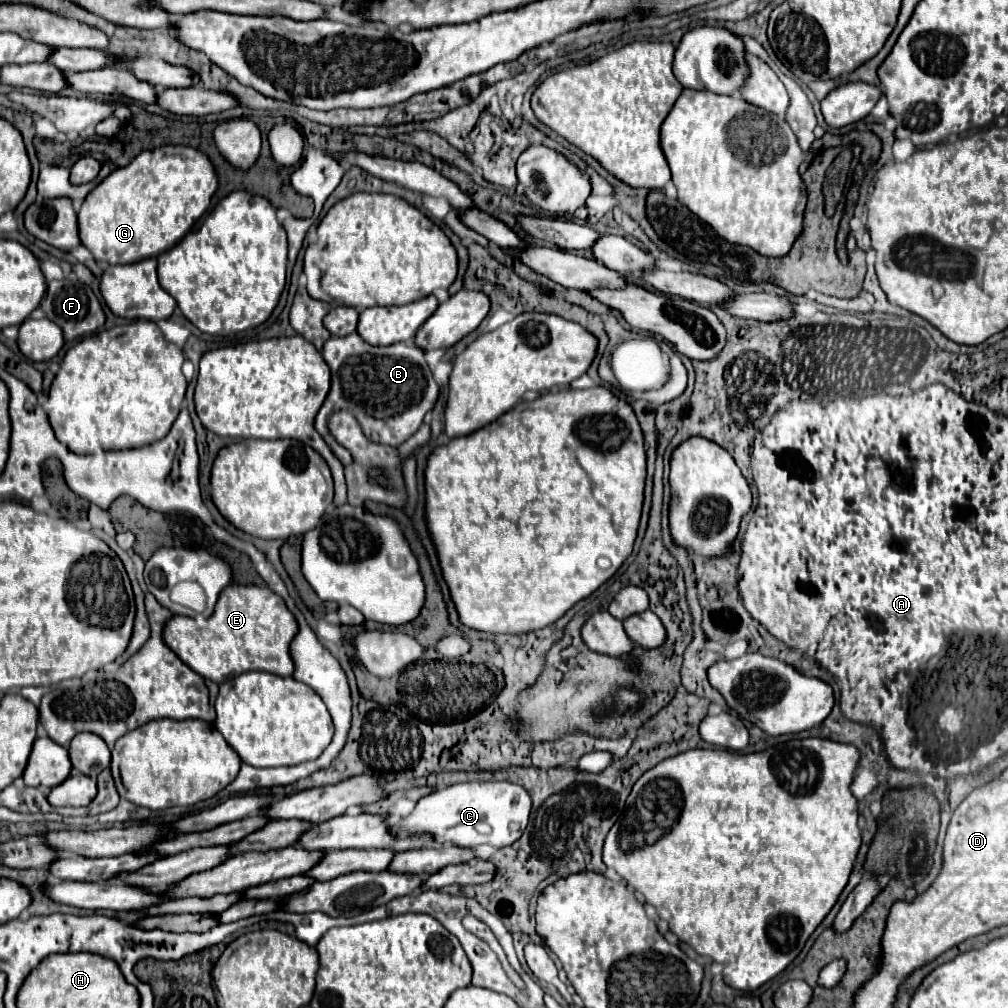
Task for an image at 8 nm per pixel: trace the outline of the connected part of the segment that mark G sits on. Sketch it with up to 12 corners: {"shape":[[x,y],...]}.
{"shape":[[140,153],[78,211],[96,261],[170,251],[218,189],[206,153]]}

